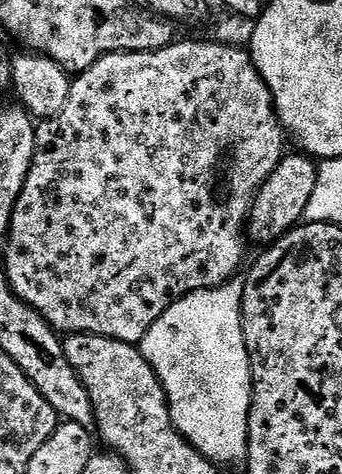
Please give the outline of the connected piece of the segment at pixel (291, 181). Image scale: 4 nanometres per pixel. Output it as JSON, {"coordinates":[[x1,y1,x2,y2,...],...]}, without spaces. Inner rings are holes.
{"coordinates":[[304,154,296,155,286,155,280,166,261,183,261,189,257,191,247,225,247,236,252,243,254,240,257,244,265,244,261,246,272,246,285,233,290,232,305,220,307,202,315,191,317,164]]}

